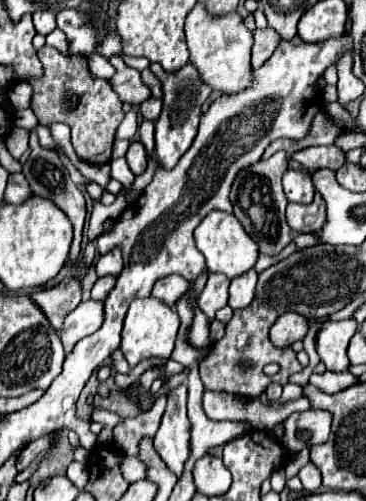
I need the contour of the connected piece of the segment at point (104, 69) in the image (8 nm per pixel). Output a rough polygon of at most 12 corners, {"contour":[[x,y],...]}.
{"contour":[[85,55],[91,77],[111,79],[113,67],[101,55]]}

